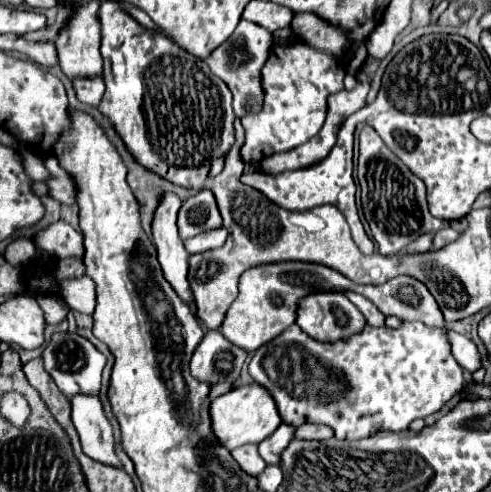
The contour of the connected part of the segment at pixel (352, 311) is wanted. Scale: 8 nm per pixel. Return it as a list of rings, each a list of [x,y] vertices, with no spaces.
[[[321,292],[301,300],[297,324],[319,342],[337,342],[361,332],[367,322],[349,298]]]

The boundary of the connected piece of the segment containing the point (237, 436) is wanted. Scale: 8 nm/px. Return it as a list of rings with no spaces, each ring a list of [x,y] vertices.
[[[255,382],[249,386],[237,386],[235,390],[215,398],[211,402],[211,420],[213,420],[215,436],[229,450],[239,448],[243,444],[259,444],[283,424],[273,396],[269,394],[267,388]]]

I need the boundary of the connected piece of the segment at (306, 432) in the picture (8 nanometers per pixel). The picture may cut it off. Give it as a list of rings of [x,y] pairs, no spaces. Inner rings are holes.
[[[303,424],[297,428],[299,440],[327,440],[333,436],[333,430],[325,424]]]

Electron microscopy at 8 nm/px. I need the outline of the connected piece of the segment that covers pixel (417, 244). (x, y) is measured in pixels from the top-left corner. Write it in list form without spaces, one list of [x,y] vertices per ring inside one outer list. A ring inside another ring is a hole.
[[[435,232],[423,234],[421,238],[417,238],[417,240],[407,248],[407,252],[423,252],[423,250],[429,250],[429,248],[433,246],[433,238],[435,238]]]

